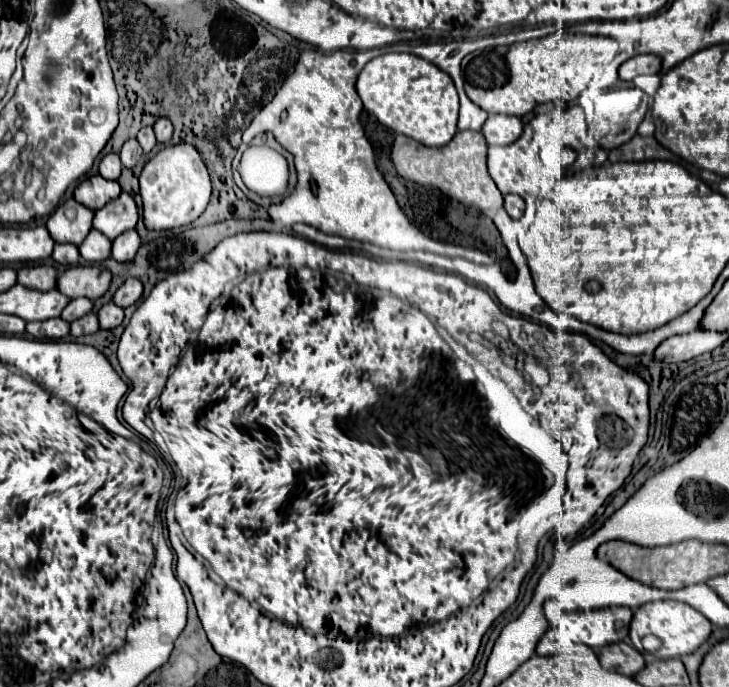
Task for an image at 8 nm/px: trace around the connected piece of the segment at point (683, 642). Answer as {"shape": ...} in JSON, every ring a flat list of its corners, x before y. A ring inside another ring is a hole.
{"shape":[[652,601,648,605,642,605,634,611,632,623,630,623,630,639,654,635,660,639,660,649,654,653,658,659,670,659,670,657,682,657,688,653,694,653,712,633,712,625,702,613,696,613,690,605,684,605,680,601]]}

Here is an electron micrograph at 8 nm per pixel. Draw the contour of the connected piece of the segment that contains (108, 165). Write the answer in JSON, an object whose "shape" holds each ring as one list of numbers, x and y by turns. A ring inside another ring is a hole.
{"shape":[[108,153,98,165,98,175,102,175,104,179,110,179,110,181,116,181,120,177,120,171,122,171,122,165,120,165,120,157,116,153]]}

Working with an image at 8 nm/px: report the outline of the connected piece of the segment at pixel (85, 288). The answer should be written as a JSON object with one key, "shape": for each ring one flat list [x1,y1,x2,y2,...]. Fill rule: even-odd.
{"shape":[[86,265,86,267,70,267,66,269,58,281,56,287,62,295,68,299,86,297,90,301,102,297,110,287,110,271,100,269,98,265]]}

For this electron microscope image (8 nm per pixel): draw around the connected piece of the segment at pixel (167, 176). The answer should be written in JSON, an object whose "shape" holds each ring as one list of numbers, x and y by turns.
{"shape":[[178,143,156,153,142,169,140,175,140,197,142,197,142,221,150,231,168,231,184,227,196,221,210,199,212,183,200,153,188,143]]}

